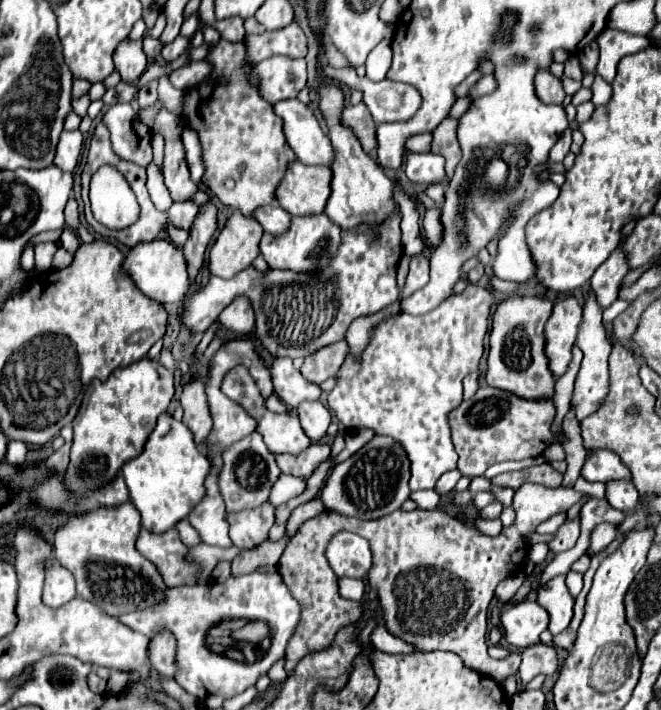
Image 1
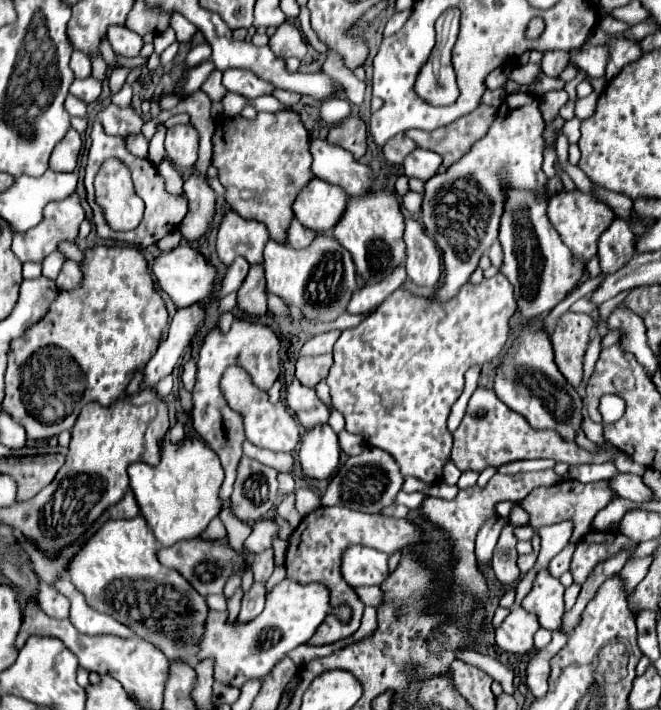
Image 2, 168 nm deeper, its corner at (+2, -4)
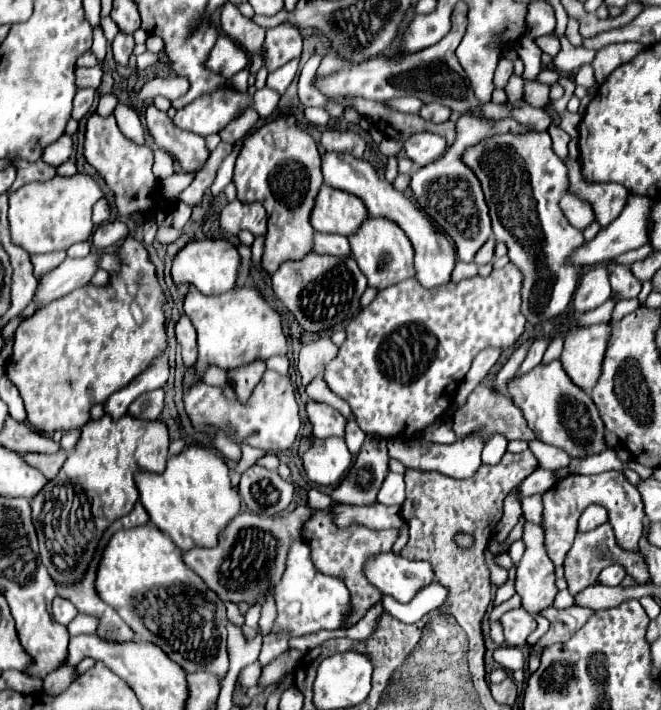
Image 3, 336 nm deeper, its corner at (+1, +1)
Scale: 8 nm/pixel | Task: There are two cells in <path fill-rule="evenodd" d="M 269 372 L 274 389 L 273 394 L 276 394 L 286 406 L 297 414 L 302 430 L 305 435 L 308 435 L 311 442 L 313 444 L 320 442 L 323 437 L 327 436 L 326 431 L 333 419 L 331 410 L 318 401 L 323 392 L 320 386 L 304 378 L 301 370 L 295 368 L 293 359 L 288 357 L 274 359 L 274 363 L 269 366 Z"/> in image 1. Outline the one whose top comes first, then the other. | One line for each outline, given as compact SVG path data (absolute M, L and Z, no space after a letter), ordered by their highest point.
M276 358L269 366L274 392L291 410L299 407L304 400L319 400L323 392L319 385L304 378L296 369L293 359Z
M304 400L295 408L302 430L311 442L317 443L326 437L328 426L330 425L333 415L331 410L318 400Z

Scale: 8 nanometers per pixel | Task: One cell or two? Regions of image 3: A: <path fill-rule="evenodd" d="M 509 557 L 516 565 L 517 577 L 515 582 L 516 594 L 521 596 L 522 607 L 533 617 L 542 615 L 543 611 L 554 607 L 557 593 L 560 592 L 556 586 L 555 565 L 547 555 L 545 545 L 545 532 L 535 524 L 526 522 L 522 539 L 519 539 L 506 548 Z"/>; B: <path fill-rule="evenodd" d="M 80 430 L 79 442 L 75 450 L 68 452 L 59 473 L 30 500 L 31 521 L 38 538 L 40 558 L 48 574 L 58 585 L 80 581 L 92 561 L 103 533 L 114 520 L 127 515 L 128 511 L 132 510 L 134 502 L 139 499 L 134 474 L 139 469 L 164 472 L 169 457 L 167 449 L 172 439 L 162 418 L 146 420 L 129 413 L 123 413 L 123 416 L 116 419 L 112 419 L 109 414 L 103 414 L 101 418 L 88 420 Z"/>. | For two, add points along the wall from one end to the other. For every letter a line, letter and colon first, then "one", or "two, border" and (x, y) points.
A: two, border (522, 539), (525, 548), (516, 564)
B: one

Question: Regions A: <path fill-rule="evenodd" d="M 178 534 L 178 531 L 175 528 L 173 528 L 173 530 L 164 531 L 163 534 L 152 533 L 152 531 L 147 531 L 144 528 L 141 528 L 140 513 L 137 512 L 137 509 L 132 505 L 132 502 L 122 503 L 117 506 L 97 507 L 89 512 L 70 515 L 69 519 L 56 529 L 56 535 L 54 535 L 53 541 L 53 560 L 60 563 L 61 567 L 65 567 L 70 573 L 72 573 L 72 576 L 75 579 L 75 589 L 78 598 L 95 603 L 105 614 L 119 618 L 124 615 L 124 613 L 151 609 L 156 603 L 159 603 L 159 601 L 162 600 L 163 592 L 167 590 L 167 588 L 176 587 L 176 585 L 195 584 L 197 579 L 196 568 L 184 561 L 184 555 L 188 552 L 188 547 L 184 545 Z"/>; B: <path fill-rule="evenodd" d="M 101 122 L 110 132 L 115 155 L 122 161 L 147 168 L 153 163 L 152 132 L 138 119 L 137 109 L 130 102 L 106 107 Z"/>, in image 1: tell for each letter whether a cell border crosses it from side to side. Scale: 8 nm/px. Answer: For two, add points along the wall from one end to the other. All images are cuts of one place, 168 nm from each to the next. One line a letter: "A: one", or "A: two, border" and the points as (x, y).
A: two, border (140, 527), (134, 542), (135, 548), (154, 565), (166, 588)
B: one

